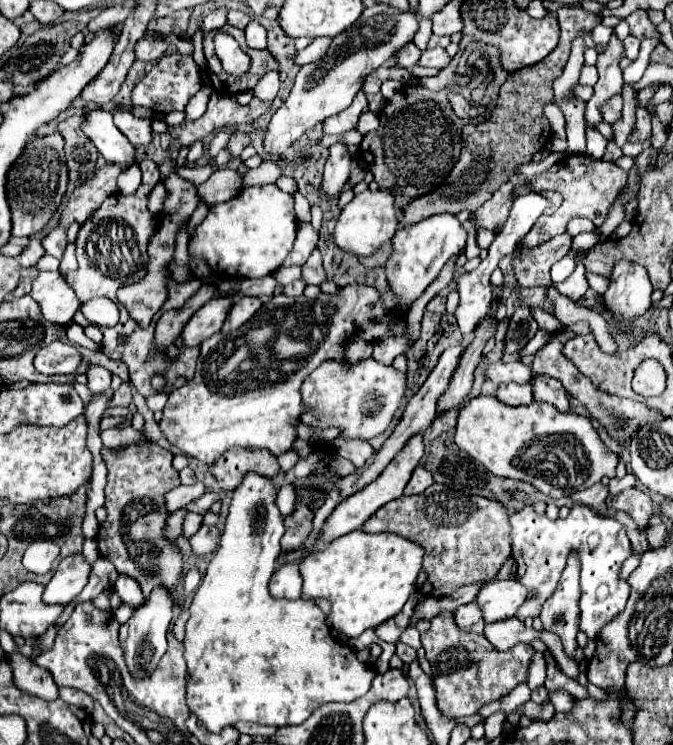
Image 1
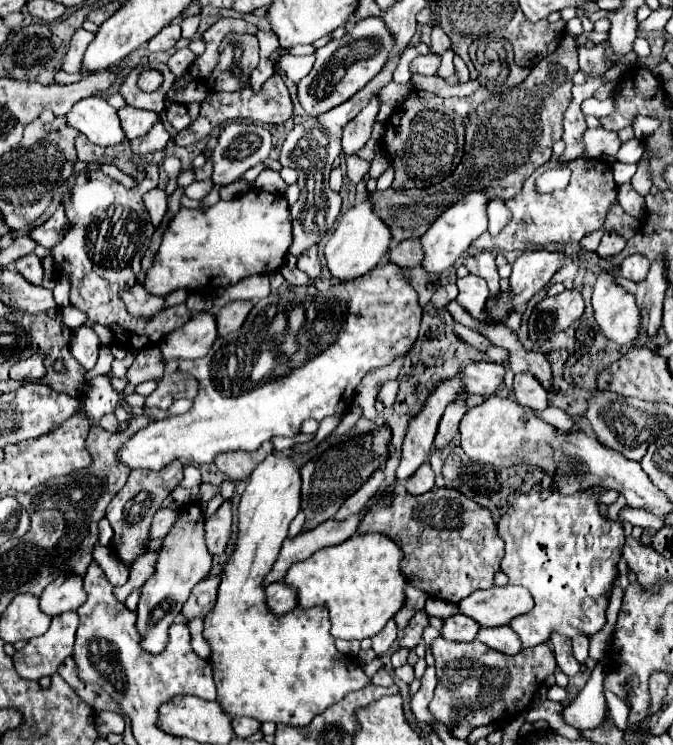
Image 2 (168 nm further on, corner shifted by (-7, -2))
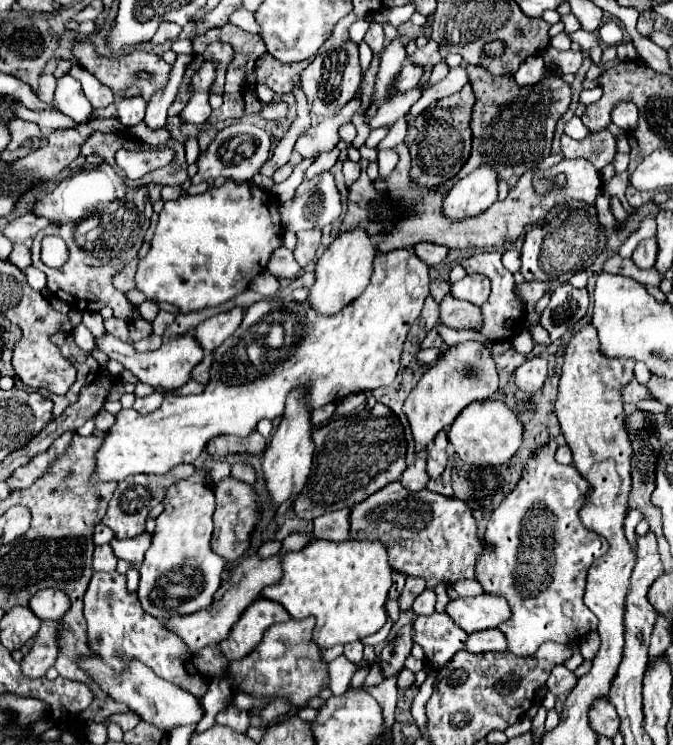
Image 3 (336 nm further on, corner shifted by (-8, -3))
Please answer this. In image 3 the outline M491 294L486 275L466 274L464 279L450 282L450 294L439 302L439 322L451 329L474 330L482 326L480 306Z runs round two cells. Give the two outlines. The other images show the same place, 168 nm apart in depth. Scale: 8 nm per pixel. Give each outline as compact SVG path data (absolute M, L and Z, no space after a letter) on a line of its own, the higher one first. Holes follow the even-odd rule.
M466 274L464 279L460 279L456 283L450 282L450 294L455 299L481 306L491 294L491 282L486 275Z
M447 294L439 302L439 322L451 329L479 329L482 326L480 306Z

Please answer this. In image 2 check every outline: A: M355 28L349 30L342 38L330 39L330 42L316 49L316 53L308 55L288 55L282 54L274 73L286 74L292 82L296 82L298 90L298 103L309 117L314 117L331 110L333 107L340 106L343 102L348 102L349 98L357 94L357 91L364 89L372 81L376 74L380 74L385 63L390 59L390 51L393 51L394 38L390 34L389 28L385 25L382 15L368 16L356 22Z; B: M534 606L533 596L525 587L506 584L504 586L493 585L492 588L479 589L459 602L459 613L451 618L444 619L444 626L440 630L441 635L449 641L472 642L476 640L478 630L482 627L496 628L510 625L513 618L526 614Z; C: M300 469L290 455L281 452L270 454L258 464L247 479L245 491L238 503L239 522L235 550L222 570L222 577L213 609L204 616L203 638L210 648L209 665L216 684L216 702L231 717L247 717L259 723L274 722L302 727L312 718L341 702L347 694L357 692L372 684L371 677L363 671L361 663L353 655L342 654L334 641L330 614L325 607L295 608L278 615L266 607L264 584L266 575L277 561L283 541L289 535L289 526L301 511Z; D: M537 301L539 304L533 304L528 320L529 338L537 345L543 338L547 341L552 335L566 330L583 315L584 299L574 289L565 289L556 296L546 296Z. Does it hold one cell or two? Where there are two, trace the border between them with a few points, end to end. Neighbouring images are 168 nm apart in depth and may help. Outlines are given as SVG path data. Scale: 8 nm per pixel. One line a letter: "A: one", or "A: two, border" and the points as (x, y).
A: two, border (316, 53), (312, 67), (296, 83)
B: two, border (459, 613), (461, 612), (472, 617), (482, 626)
C: one
D: one

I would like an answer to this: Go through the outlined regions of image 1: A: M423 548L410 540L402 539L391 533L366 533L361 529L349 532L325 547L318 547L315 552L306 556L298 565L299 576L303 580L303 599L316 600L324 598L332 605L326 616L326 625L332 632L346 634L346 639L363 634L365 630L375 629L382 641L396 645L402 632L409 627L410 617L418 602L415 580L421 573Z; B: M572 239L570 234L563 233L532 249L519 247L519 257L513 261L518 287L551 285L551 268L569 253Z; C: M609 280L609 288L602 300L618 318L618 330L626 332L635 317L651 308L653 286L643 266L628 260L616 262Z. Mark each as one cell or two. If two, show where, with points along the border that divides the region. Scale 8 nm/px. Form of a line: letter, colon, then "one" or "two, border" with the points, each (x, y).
A: two, border (415, 591), (409, 594), (408, 599), (395, 615), (374, 628)
B: one
C: one

